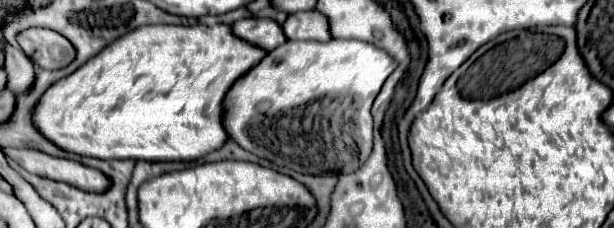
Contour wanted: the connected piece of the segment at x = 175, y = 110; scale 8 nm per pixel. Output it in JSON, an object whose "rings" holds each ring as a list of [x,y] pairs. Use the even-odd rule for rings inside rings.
{"rings":[[[143,25],[137,27],[117,41],[109,43],[103,47],[97,55],[93,55],[83,67],[73,71],[71,75],[55,81],[43,97],[37,101],[37,107],[33,109],[33,127],[53,145],[67,153],[83,155],[83,157],[95,157],[95,159],[145,159],[145,161],[195,161],[205,157],[207,153],[219,149],[227,137],[225,129],[221,127],[221,99],[225,97],[225,91],[237,81],[237,75],[243,75],[265,51],[259,47],[249,47],[249,43],[239,43],[241,39],[233,39],[233,33],[229,31],[229,25],[193,25],[193,27],[183,27],[183,25]]]}

